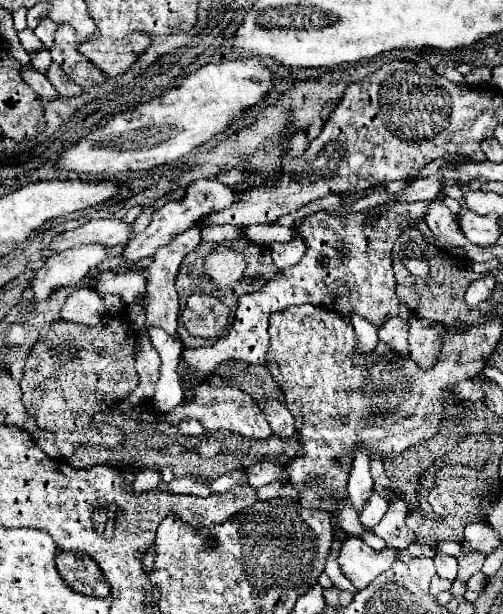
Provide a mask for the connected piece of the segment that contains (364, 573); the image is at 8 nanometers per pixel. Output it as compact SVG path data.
M348 537L342 543L338 553L338 563L342 573L352 581L356 589L368 587L374 577L382 575L398 557L398 549L386 547L382 551L374 551L358 537Z

